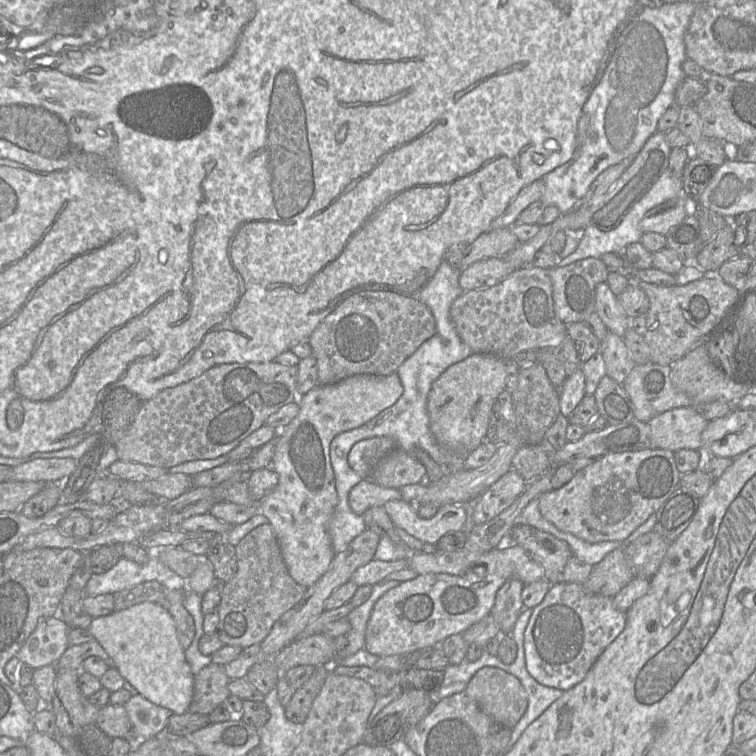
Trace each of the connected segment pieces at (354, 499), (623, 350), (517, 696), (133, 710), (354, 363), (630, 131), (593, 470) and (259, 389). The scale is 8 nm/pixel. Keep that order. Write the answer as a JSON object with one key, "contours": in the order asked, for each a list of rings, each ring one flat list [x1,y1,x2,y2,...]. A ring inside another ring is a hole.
{"contours":[[[364,478,350,490,348,502,354,513,362,515,371,507,400,499,400,489,383,487,370,478]],[[607,331,600,343,600,352,606,365,606,375,622,385,635,366,623,339]],[[483,667,469,680,464,693,496,723,512,729,527,709,527,693,513,675,496,667]],[[136,693,123,705,130,723,131,740,140,742,161,736,165,731,172,712,158,706]],[[360,291,343,300,308,338,317,360,318,385,358,375,389,375,436,332,430,309,417,295,392,291]],[[679,1,676,3,662,3,660,6,657,7,641,8,641,10,630,20,628,25,623,29,619,37,616,39,615,45,612,49,612,54,600,81,594,87,582,108,582,113,578,121,576,147,571,159,565,164,555,168,553,171,542,177,542,180,545,184,545,192,541,200,546,205,556,206,560,210,561,214,569,212,573,208,573,206,586,195,590,185,594,182,594,180,600,173,602,173,610,166,618,164,623,159,629,156,636,156,640,152,646,141,657,131,657,124,659,119,668,108,674,106,676,89,681,81,686,77,682,70,682,63,687,58,685,52,684,35,697,4,700,3]],[[642,449,610,453,576,472,565,485,538,496,542,516,563,532,589,543,623,541,656,513,679,486,681,474,676,468,674,452,664,449]],[[275,361,265,363,227,363,214,366,200,376,167,388,144,402,129,429,115,443,117,459,152,465,166,470,193,460,216,459,227,455,267,418,282,406,298,400,297,365,285,366]]]}

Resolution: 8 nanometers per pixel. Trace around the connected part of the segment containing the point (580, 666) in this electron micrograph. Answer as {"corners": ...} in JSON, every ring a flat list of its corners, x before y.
{"corners":[[580,583,552,584,543,601,532,609,524,633,525,664,540,684,567,691,580,683,600,654,616,639,626,625,626,613,618,610,613,597,587,593]]}

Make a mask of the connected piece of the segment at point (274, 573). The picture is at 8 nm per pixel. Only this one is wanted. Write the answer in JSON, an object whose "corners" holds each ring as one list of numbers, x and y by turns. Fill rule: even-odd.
{"corners":[[268,523,250,531,235,546,235,553,236,573,225,583,217,607,217,634,224,645,245,649,260,644,274,623,302,599,307,588,296,583,290,576,275,531]]}

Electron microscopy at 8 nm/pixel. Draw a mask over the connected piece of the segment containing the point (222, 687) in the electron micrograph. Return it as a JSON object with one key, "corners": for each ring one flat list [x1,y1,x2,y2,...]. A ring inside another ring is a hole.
{"corners":[[211,663,194,675,193,697,188,712,210,715,230,695,230,679,224,666]]}

